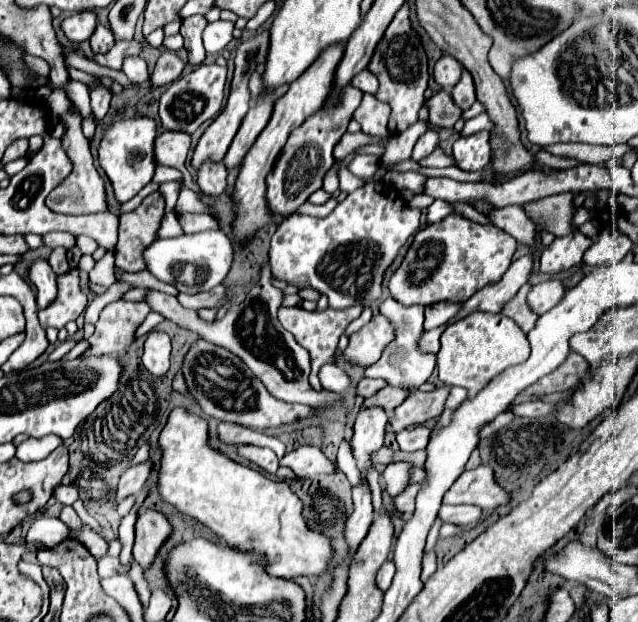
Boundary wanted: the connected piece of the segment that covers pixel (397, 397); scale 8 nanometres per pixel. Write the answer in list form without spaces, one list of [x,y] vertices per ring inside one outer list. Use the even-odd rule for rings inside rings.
[[[387,386],[383,390],[379,390],[375,396],[363,400],[361,404],[361,410],[367,408],[367,404],[379,404],[387,414],[391,414],[403,400],[407,398],[407,390],[403,388],[393,388],[393,386]]]

